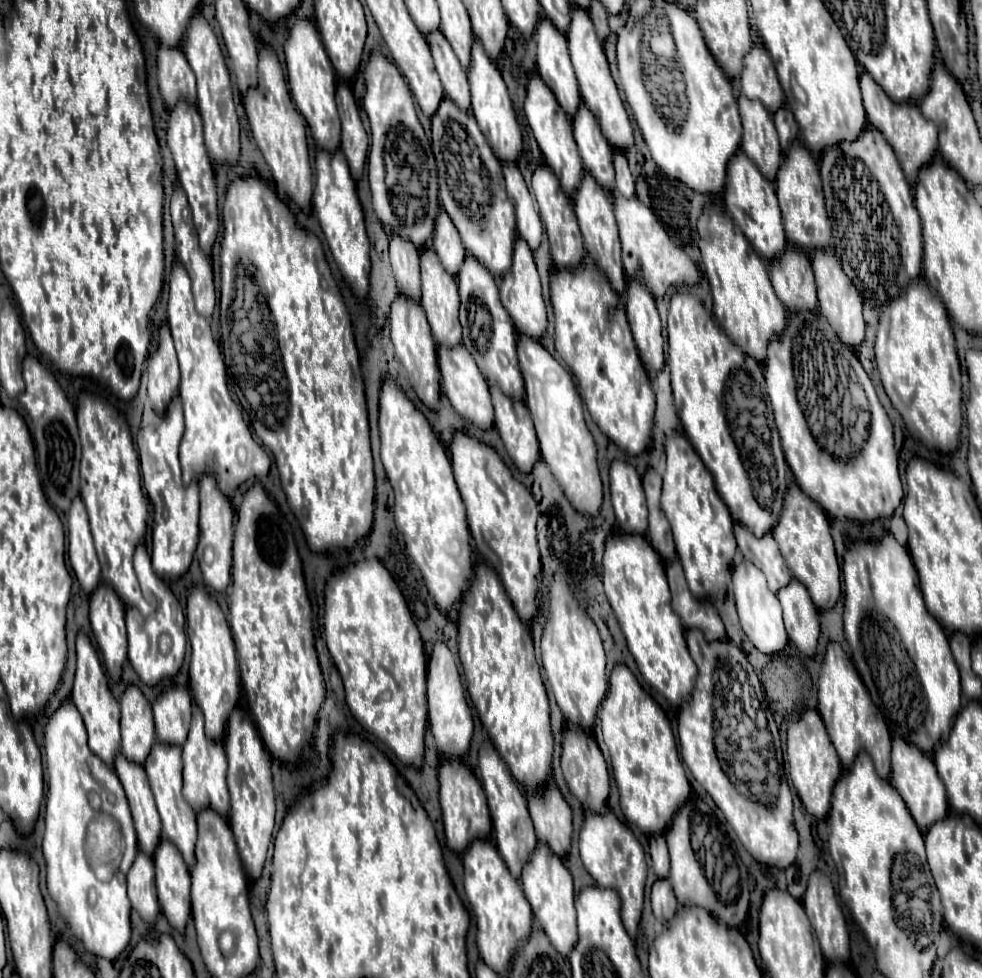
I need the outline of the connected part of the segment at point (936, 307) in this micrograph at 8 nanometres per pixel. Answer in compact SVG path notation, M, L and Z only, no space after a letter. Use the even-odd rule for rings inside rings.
M923 279L907 285L883 311L877 329L875 359L883 387L893 407L903 415L909 431L931 449L943 453L955 451L963 421L961 365L945 305Z

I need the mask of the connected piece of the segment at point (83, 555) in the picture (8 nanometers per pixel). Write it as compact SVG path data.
M81 495L73 499L73 505L67 513L69 523L69 561L71 567L83 587L83 591L91 593L101 581L101 565L97 559L97 551L93 545L93 535L89 529L89 515Z

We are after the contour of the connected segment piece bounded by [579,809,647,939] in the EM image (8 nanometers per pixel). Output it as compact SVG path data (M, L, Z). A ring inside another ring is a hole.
M605 809L603 813L591 813L591 811L585 813L585 823L579 835L579 849L585 869L599 883L599 887L611 887L619 891L621 907L623 907L621 911L623 925L627 933L635 939L641 921L645 881L647 881L647 859L645 859L643 845L611 809Z

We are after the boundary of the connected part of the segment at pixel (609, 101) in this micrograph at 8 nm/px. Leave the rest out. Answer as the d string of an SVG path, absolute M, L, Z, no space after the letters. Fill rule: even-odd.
M573 3L573 15L571 15L571 27L567 31L567 41L569 41L569 53L571 53L571 61L575 67L575 75L579 81L579 91L581 91L581 99L583 103L591 109L591 113L597 117L601 131L605 133L605 139L615 147L615 149L627 149L633 143L633 133L631 133L631 123L629 123L629 115L623 107L623 101L619 97L617 85L611 77L609 71L609 63L603 51L603 45L595 33L593 21L589 17L589 13L585 9L581 9L579 5Z

